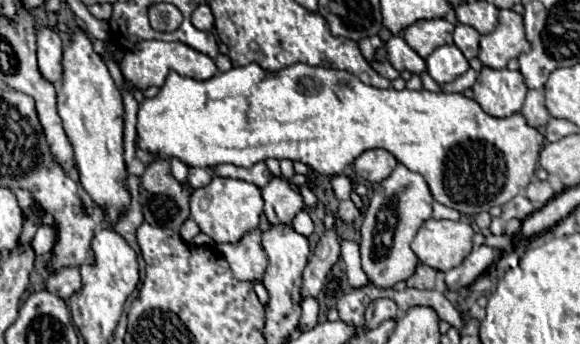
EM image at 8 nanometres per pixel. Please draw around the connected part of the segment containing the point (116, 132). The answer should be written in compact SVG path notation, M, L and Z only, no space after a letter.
M82 28L72 30L72 40L70 46L64 48L62 56L62 88L58 90L58 114L64 122L66 136L70 138L74 146L74 156L80 172L80 182L88 196L104 208L108 224L114 224L116 218L120 216L120 210L124 210L130 204L130 194L126 190L126 164L124 164L124 142L122 142L122 130L124 130L124 104L122 104L122 94L116 82L112 80L106 62L102 60L100 54L94 52L90 36Z

